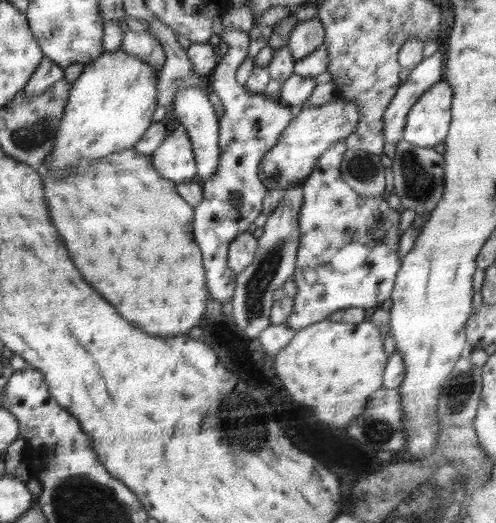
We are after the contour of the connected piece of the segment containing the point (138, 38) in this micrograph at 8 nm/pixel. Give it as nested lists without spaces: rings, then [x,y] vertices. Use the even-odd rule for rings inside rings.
[[[125,27],[121,48],[126,53],[139,57],[152,65],[152,68],[156,68],[156,72],[159,72],[164,65],[166,57],[164,48],[150,32],[139,33]]]

